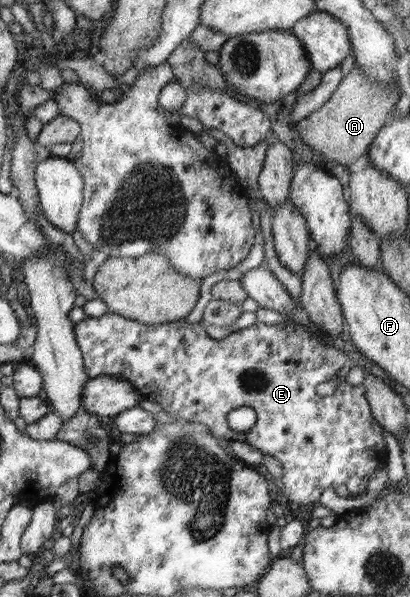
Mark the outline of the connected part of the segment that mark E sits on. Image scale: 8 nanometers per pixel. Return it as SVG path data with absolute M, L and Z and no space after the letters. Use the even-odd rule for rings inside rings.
M108 310L107 313L100 317L85 317L83 320L75 325L75 335L77 343L81 347L81 351L84 353L84 361L86 370L89 374L89 378L110 376L122 380L126 380L132 384L133 389L139 392L141 398L150 399L160 406L164 412L172 415L174 418L182 419L183 421L194 421L205 424L210 432L213 432L214 436L219 439L229 439L231 442L240 440L240 442L247 442L254 448L260 450L263 454L269 454L279 460L282 463L284 474L281 478L278 478L282 482L282 488L284 494L289 501L289 508L300 504L316 504L320 495L328 488L335 488L344 484L344 486L352 493L353 496L358 496L361 493L366 492L369 480L372 476L383 474L386 468L388 450L386 449L386 443L384 442L384 436L382 435L383 428L376 422L373 417L372 406L369 404L369 399L365 395L364 381L366 376L369 376L369 372L364 371L363 383L359 385L349 385L346 381L338 381L338 374L345 365L348 356L345 352L332 348L332 346L326 346L322 342L318 342L318 338L314 334L310 334L306 327L303 325L294 323L293 320L269 325L262 322L254 323L247 328L234 331L227 337L217 340L211 338L206 331L204 331L204 323L190 323L187 319L180 319L176 322L169 322L166 324L142 324L141 321L130 320L129 317L120 316L118 313L114 313ZM328 380L334 381L338 388L336 392L331 396L320 396L316 392L316 386L322 384L322 382L328 382ZM239 406L249 406L255 410L257 414L257 421L254 426L253 432L236 432L228 426L227 414L233 409Z

